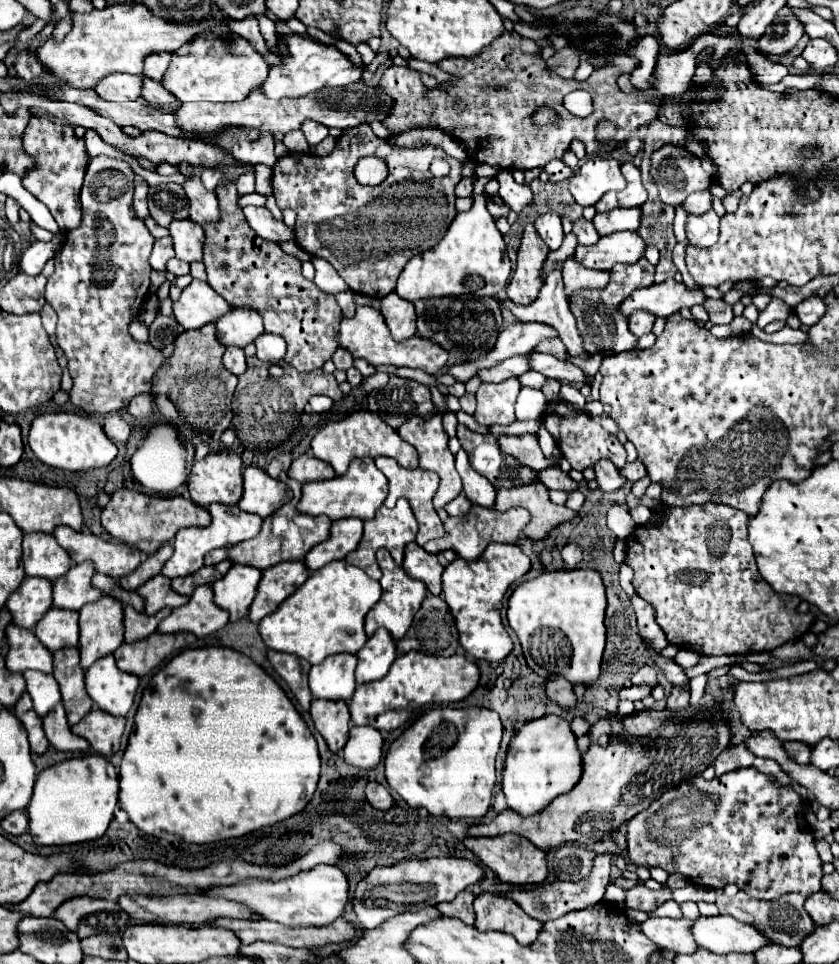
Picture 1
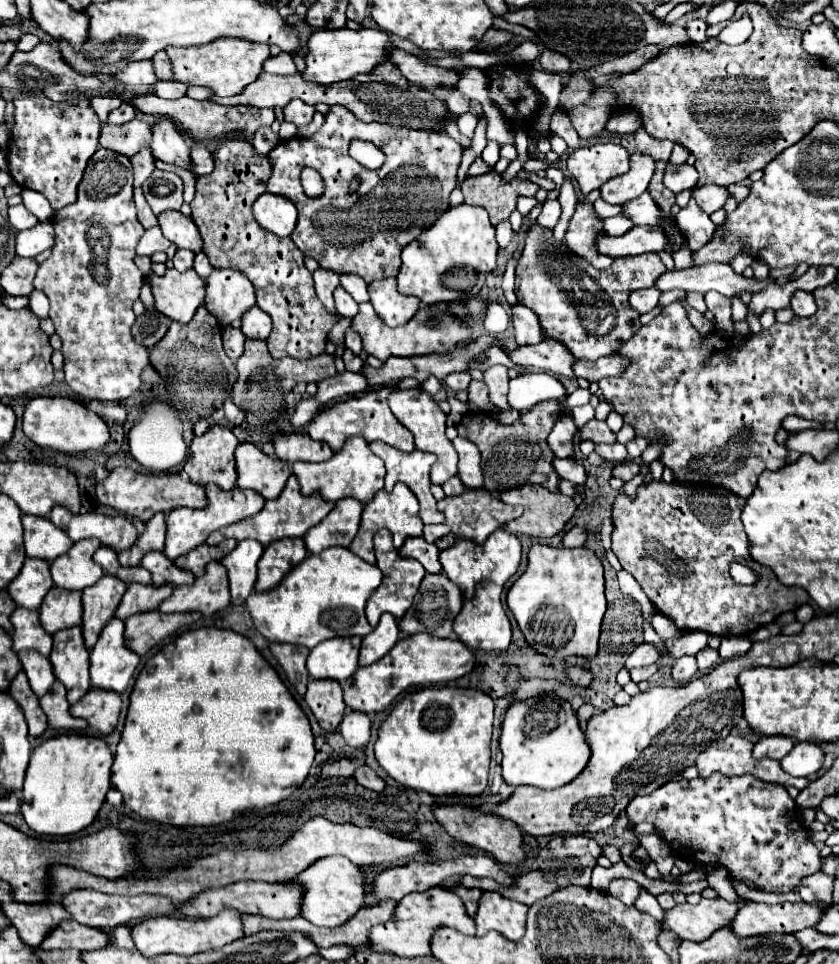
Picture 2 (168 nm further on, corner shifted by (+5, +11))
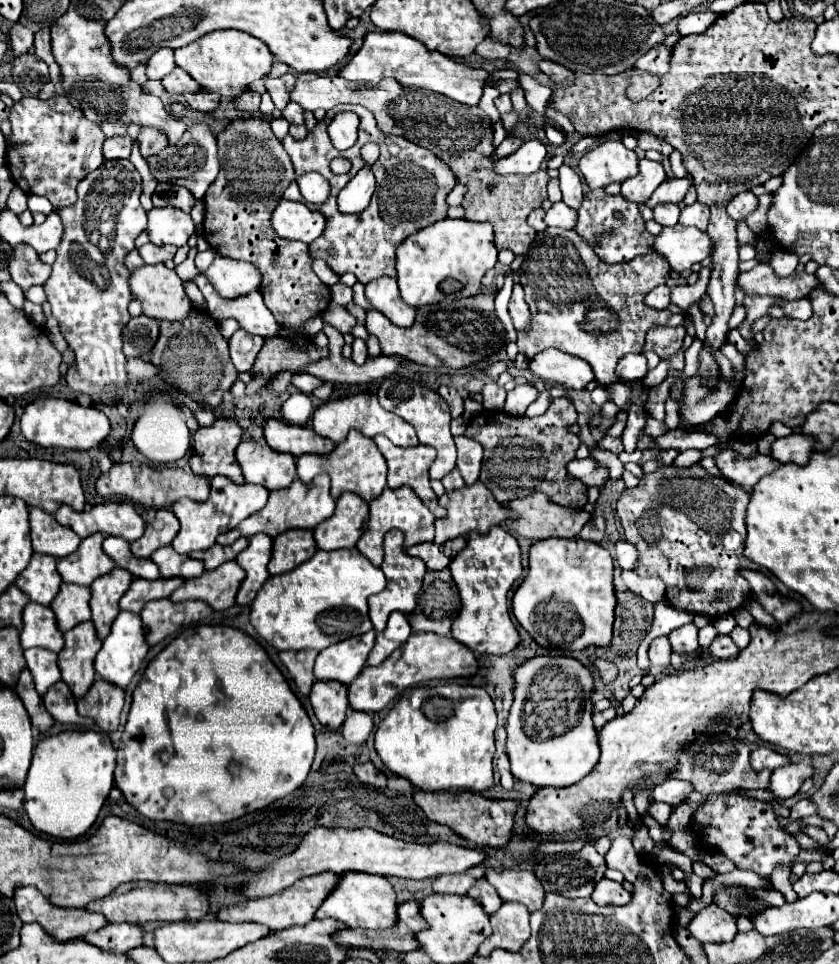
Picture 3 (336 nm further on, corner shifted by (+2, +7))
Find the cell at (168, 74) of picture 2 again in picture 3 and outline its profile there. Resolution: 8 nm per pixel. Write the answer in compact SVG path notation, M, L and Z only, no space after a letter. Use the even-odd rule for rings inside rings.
M176 67L170 75L166 75L162 79L162 85L168 93L172 95L184 95L184 93L198 93L202 91L200 83L196 83L186 71L182 71L180 67Z

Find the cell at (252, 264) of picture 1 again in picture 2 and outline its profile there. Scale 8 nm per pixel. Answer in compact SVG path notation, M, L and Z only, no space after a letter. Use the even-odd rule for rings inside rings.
M225 141L213 157L213 173L199 177L195 183L195 199L191 201L191 217L201 229L203 253L215 269L241 271L253 283L257 307L273 319L273 331L267 339L273 359L291 357L307 361L321 355L339 315L327 311L319 301L313 275L303 265L305 255L291 237L277 237L261 229L251 213L253 201L267 191L265 183L271 175L269 157L257 155L247 141Z

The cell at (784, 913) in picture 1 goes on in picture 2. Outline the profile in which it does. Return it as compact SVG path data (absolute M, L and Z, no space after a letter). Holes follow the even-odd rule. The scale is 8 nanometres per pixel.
M701 899L699 905L675 905L665 911L665 919L659 923L661 929L677 933L679 939L703 941L709 933L715 933L719 927L729 925L735 917L739 903L717 899Z

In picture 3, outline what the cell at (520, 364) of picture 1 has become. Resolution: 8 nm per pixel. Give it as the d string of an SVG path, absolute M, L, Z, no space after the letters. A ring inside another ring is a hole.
M546 349L538 353L530 361L530 371L544 379L550 385L560 385L564 389L586 389L590 381L594 381L592 367L576 359L568 353L562 353L558 349Z

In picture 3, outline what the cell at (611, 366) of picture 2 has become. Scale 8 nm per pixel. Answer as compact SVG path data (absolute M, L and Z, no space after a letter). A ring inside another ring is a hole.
M642 353L638 355L626 355L618 363L618 375L628 381L640 381L648 373L648 363Z

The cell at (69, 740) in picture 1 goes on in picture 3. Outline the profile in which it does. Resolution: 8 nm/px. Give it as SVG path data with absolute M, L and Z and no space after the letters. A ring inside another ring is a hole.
M58 681L48 689L44 695L44 705L48 713L58 721L58 723L70 723L70 725L86 725L92 727L94 721L80 717L76 711L76 697L72 697L72 691L64 681Z

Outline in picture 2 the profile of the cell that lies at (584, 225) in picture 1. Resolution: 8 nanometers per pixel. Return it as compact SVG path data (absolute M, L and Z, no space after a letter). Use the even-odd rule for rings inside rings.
M615 215L615 217L609 217L609 219L603 219L603 229L605 233L609 235L623 235L625 231L629 231L633 227L633 223L625 217L625 215Z

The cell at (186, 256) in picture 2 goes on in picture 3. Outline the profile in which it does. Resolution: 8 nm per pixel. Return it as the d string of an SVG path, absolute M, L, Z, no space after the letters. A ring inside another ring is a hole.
M204 275L196 277L194 281L196 281L198 289L202 291L206 303L208 303L210 317L214 317L216 321L232 317L240 323L240 327L244 331L254 333L254 335L262 335L262 337L274 337L276 331L280 329L276 325L272 311L264 305L260 289L256 289L244 297L236 297L236 299L228 301L228 299L220 297L216 293L216 289L212 289L210 281Z

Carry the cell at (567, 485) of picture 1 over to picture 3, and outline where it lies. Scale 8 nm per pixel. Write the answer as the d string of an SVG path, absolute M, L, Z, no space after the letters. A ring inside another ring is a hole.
M592 457L588 459L574 459L568 463L568 471L570 475L574 475L576 479L584 481L584 485L596 485L596 487L602 487L608 479L610 479L610 473L606 467L602 467L598 461L594 461Z

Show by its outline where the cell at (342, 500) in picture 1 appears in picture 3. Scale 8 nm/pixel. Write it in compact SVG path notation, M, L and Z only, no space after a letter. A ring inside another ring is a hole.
M352 429L348 433L348 437L342 443L338 443L336 449L328 457L316 457L316 453L304 453L304 457L296 459L296 467L298 467L298 479L304 483L310 483L314 479L314 475L318 475L318 473L328 473L332 479L332 497L334 499L338 499L344 491L352 491L370 503L386 487L388 469L386 469L386 461L382 457L382 453L378 451L378 447L372 439L364 437L356 429Z

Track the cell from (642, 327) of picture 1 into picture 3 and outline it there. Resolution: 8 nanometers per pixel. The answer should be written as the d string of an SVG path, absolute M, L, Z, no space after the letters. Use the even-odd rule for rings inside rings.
M660 285L660 287L652 289L646 295L646 303L652 309L666 309L670 305L670 287L668 285Z

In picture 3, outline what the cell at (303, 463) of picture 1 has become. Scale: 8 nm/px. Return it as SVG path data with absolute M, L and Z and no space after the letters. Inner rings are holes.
M268 417L264 421L264 437L272 449L292 453L294 457L298 457L302 453L326 455L334 449L332 441L320 437L310 427L290 425L276 417Z

